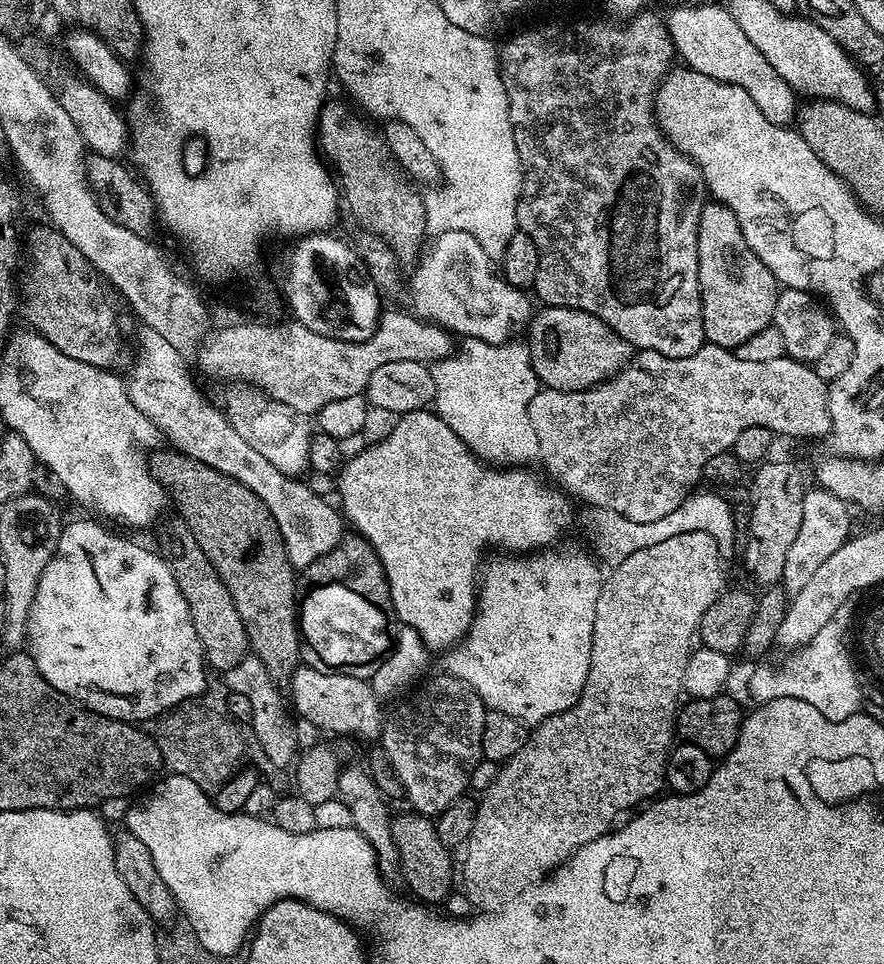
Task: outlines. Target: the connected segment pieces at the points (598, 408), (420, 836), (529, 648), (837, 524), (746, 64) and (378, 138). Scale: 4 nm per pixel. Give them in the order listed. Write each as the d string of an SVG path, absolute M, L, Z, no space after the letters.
M705 343L704 347L689 356L663 356L661 352L649 348L637 351L616 375L609 376L603 384L583 388L581 392L559 392L553 388L537 391L536 397L528 403L528 413L530 422L534 426L534 434L538 434L539 463L544 464L543 471L549 477L557 476L552 478L558 481L563 491L571 494L577 501L580 499L592 504L590 506L593 509L614 510L634 522L644 523L663 518L670 514L674 507L678 507L679 502L685 497L682 486L689 485L692 480L701 479L706 462L710 462L714 454L729 451L738 434L742 434L742 430L750 426L762 426L768 428L773 434L780 435L781 432L781 437L793 438L792 436L820 436L823 432L825 435L832 427L828 409L828 384L822 378L818 378L815 367L801 360L793 360L787 354L778 358L766 358L764 362L746 362L746 358L738 358L733 349L720 348L716 344L709 343Z
M405 810L401 816L392 816L392 837L396 843L398 868L404 874L408 888L417 901L428 906L437 906L452 892L454 888L453 853L438 838L435 823L429 817L413 810Z
M556 546L551 550L540 550L535 554L525 555L523 558L508 558L512 560L490 561L491 559L489 559L483 569L482 579L478 584L478 607L475 616L472 617L472 625L468 628L468 634L456 647L449 648L443 653L444 667L442 668L445 673L463 680L467 686L472 686L488 710L510 714L510 718L518 718L526 726L541 724L546 718L550 718L559 712L565 712L567 708L574 706L578 702L578 698L586 686L586 678L590 674L594 614L598 606L598 594L604 585L605 573L600 572L601 565L595 555L590 554L590 556L587 556L580 548L560 547Z
M819 486L809 487L803 499L802 526L786 554L786 566L782 570L782 587L785 592L795 594L810 582L810 574L815 574L818 566L838 550L853 535L852 516L849 505L840 500L830 490Z
M692 4L689 8L672 8L668 12L668 20L666 16L666 27L679 59L681 56L691 71L746 90L754 106L762 110L771 124L788 126L791 120L793 123L795 97L792 87L774 70L774 66L770 66L770 62L766 62L754 42L742 34L738 22L734 22L734 18L723 7L699 8Z
M325 103L320 110L318 121L318 144L325 157L332 156L331 163L336 163L335 171L340 171L339 179L344 179L342 200L348 203L353 216L368 230L384 237L389 249L398 252L400 248L408 248L419 244L424 236L424 227L429 227L428 206L425 197L420 197L421 189L405 175L396 163L394 154L384 137L383 131L371 119L365 118L359 111L351 112L344 104Z

